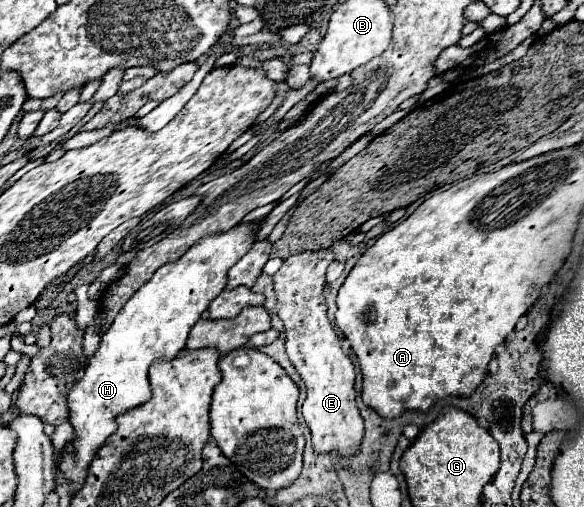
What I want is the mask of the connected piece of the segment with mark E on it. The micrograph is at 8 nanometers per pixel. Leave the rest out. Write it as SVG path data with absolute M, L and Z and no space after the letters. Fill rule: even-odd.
M315 250L315 252L303 252L287 258L279 272L273 274L275 280L275 294L277 294L277 308L275 312L285 324L285 340L287 340L287 354L297 372L301 374L305 386L307 386L307 398L303 402L303 418L311 430L311 444L315 454L331 454L335 452L341 458L351 458L359 452L359 442L363 438L363 418L359 414L359 408L355 404L355 366L351 364L351 358L341 350L339 338L327 318L327 304L323 296L323 284L325 284L325 272L327 266L335 260L335 254L331 250Z

